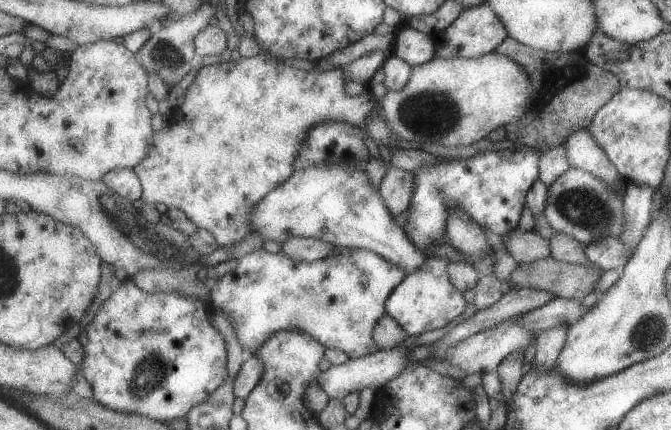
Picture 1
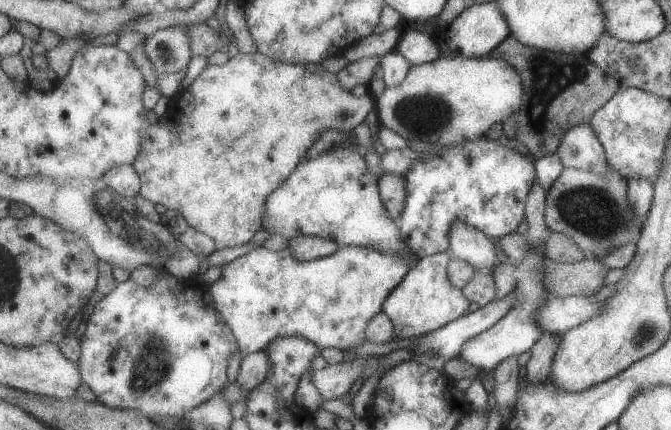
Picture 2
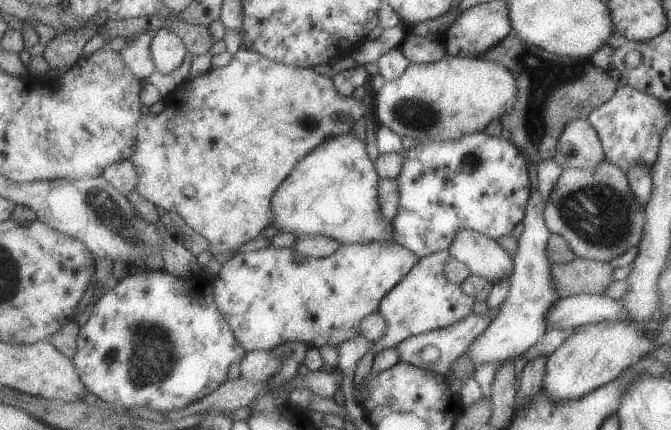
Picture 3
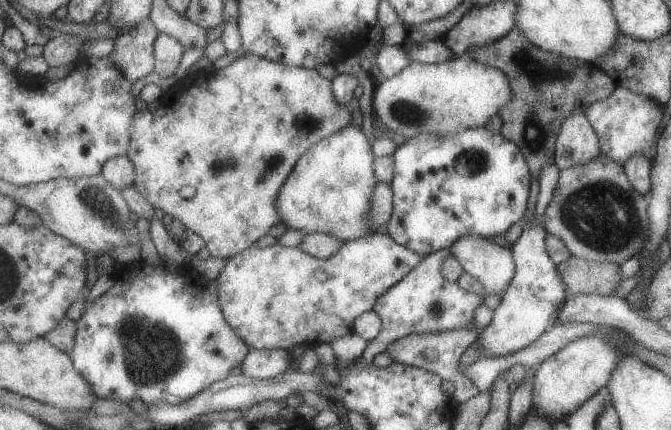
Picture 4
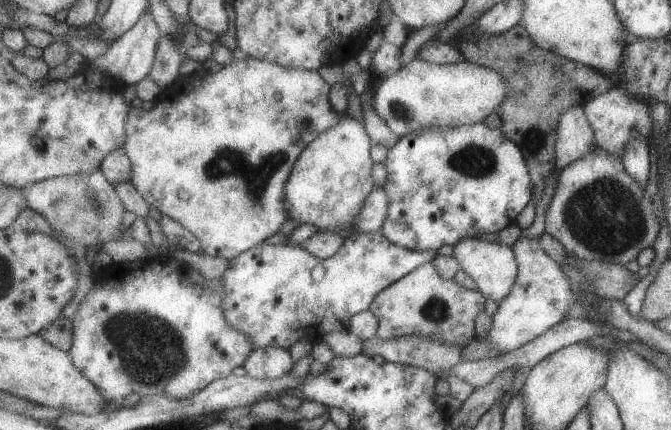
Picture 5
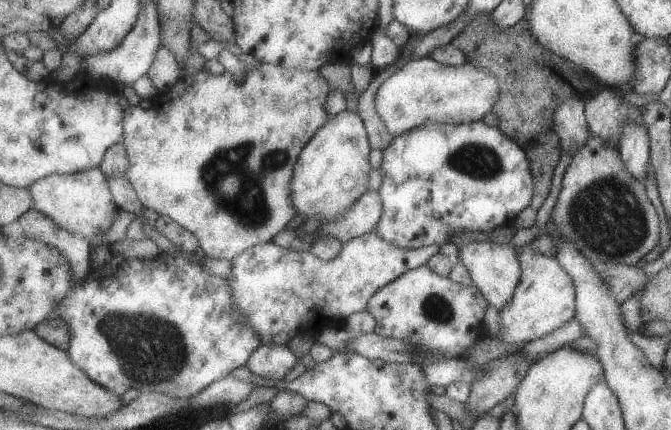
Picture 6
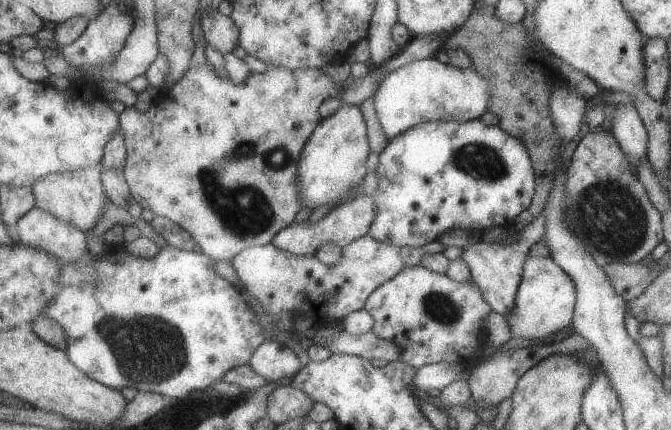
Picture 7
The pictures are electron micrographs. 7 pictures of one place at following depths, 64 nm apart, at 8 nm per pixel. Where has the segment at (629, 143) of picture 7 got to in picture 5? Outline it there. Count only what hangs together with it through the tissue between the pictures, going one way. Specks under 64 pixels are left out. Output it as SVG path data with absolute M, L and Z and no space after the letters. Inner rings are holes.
M636 138L628 144L628 148L624 148L623 165L628 172L628 176L634 182L638 182L642 188L646 188L650 176L650 146L648 140Z

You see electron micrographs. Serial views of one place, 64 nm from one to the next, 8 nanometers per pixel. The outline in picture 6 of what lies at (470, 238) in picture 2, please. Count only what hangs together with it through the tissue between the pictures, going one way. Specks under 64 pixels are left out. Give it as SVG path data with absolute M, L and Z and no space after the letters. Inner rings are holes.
M490 240L486 243L470 242L459 248L459 261L471 270L475 284L497 309L502 310L504 304L512 300L522 272L518 252L512 245L508 243L498 244Z

